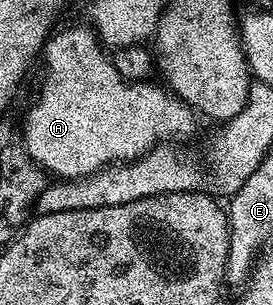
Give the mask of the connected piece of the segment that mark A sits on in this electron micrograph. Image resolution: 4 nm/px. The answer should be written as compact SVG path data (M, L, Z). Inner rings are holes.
M83 23L57 33L42 46L40 65L42 61L46 74L42 77L38 98L26 113L20 138L26 154L51 178L92 176L106 166L135 161L155 145L167 139L186 137L193 131L195 110L161 84L153 85L153 80L132 81L120 76L113 60L102 54L104 47L89 24Z

